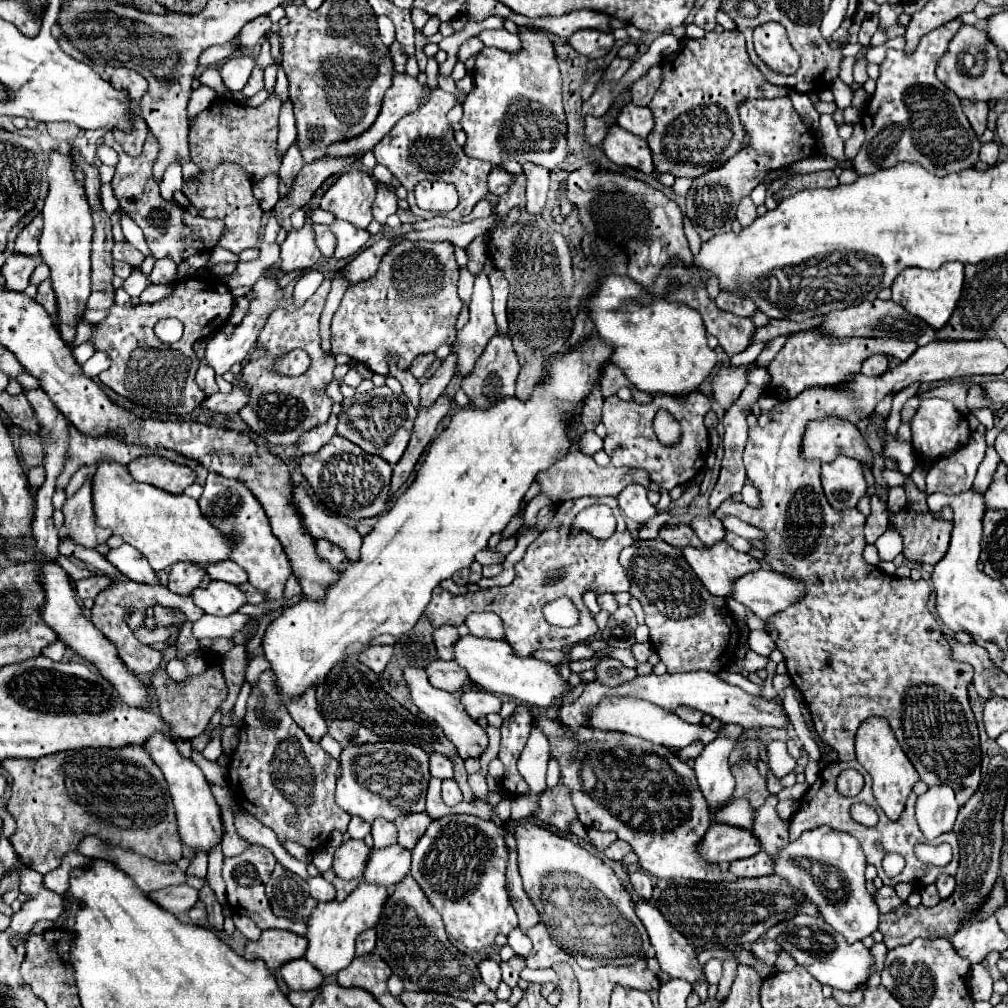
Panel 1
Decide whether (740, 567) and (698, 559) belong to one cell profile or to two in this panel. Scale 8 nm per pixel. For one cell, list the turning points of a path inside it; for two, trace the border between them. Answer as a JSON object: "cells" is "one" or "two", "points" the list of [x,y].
{"cells":"one","points":[[719,567]]}

